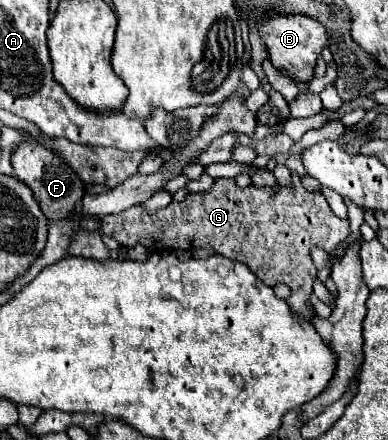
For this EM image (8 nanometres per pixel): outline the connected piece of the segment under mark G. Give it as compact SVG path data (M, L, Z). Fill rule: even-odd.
M292 172L290 186L276 184L272 188L236 188L234 180L216 178L208 192L190 192L184 202L172 202L152 214L144 212L140 206L132 206L120 214L104 216L100 226L104 234L114 236L116 242L126 248L142 244L150 252L174 252L210 246L216 254L250 266L268 286L290 286L292 294L286 298L286 304L296 316L308 322L312 322L316 314L310 296L318 274L310 250L320 246L332 254L350 234L348 220L332 214L322 192L306 190L296 172Z

